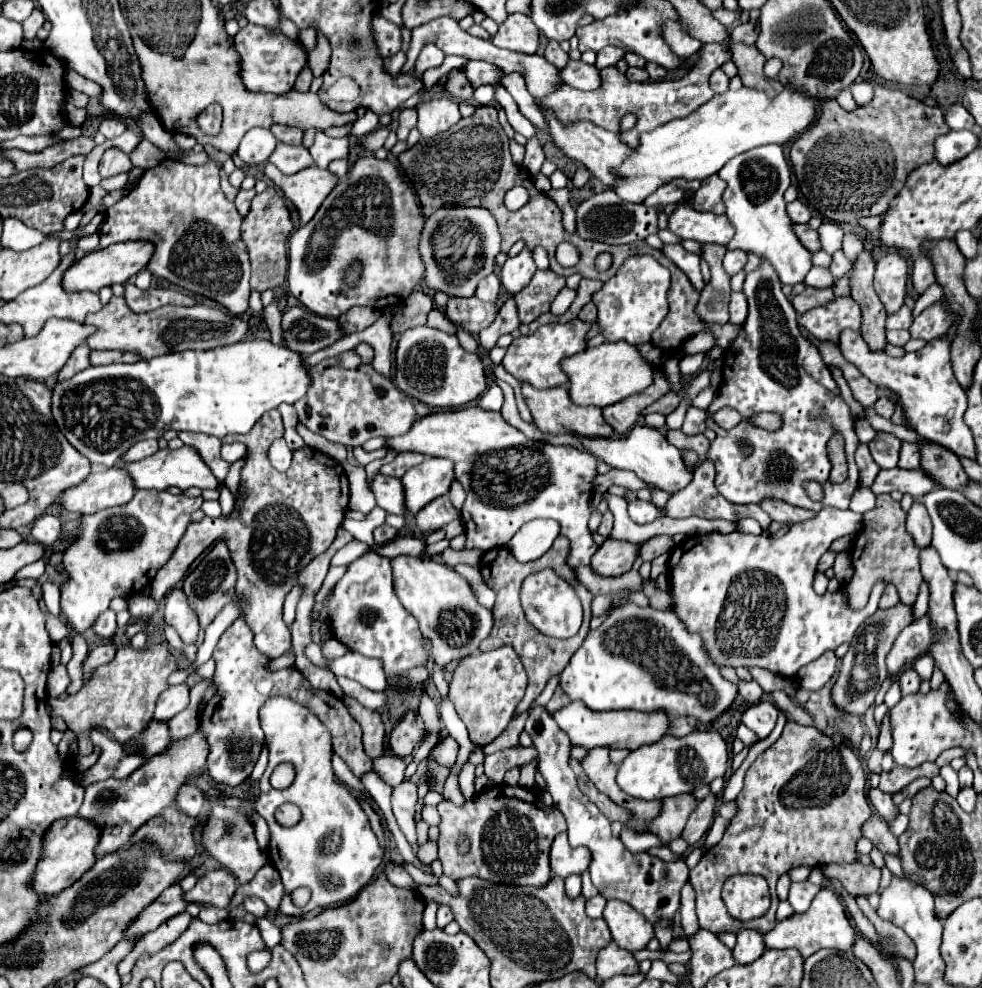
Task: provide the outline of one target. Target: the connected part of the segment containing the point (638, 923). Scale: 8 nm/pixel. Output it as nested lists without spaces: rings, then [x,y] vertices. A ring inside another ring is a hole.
[[[622,901],[606,903],[604,921],[612,931],[614,943],[628,951],[646,949],[654,933],[654,927],[644,919],[644,915],[636,913],[636,909],[632,909],[628,903]]]

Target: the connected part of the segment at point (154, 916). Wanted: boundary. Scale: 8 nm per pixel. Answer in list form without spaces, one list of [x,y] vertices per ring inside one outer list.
[[[174,883],[168,889],[164,889],[164,893],[150,907],[146,907],[140,913],[140,917],[130,925],[126,935],[134,937],[134,935],[150,933],[156,927],[160,927],[164,921],[168,921],[170,917],[184,913],[188,905],[190,901],[184,899],[184,891],[180,889],[180,883]]]

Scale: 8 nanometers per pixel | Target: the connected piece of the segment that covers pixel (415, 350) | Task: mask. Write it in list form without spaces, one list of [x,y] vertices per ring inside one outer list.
[[[414,327],[408,329],[398,341],[396,387],[428,407],[454,409],[474,401],[486,391],[486,375],[480,357],[464,351],[456,335],[430,327]]]

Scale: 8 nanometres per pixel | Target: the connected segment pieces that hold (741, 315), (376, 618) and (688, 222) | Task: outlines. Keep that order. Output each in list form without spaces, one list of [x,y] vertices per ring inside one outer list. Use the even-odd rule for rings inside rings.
[[[732,293],[730,297],[730,323],[742,325],[748,317],[748,303],[744,293]]]
[[[370,549],[348,565],[344,577],[332,589],[326,611],[334,637],[350,651],[358,651],[364,657],[382,659],[388,677],[416,665],[426,665],[430,659],[420,645],[418,621],[400,605],[394,593],[390,559],[378,555],[376,549]]]
[[[680,203],[680,209],[676,209],[676,213],[668,215],[668,229],[682,239],[694,239],[702,243],[728,245],[734,235],[734,229],[728,223],[726,215],[696,213],[684,203]]]

